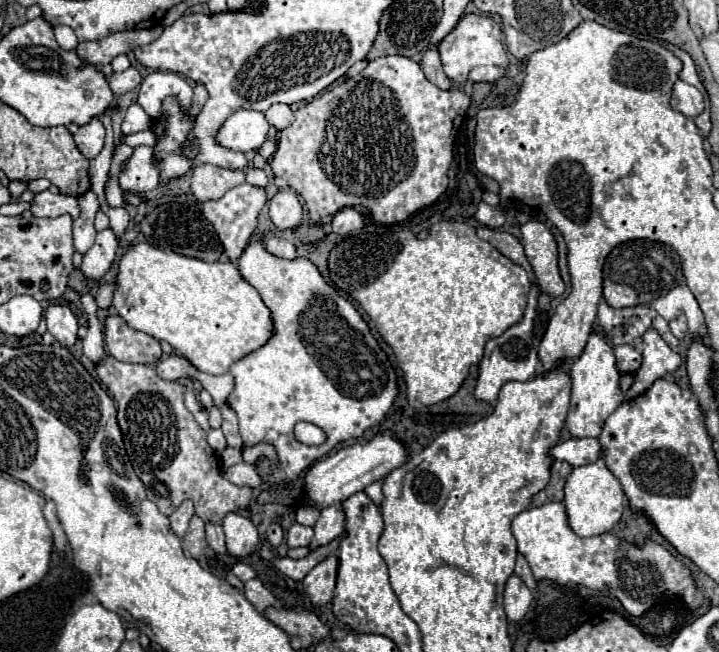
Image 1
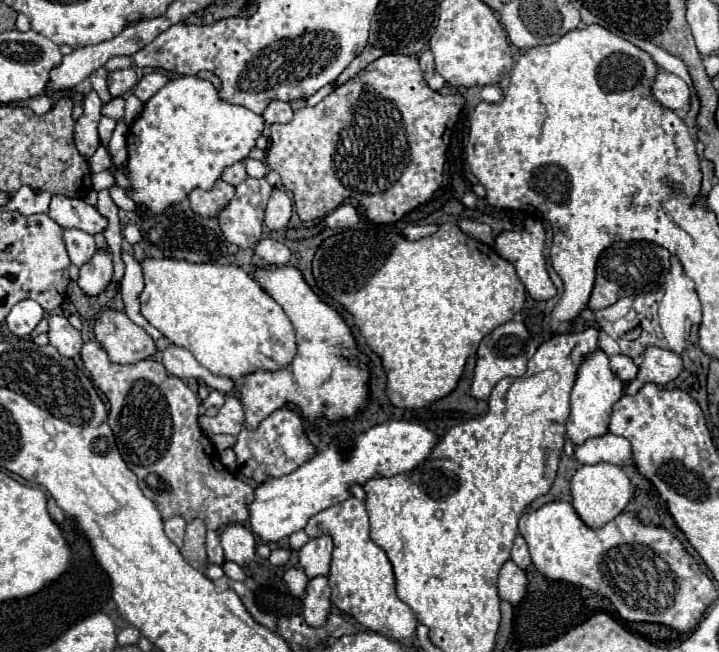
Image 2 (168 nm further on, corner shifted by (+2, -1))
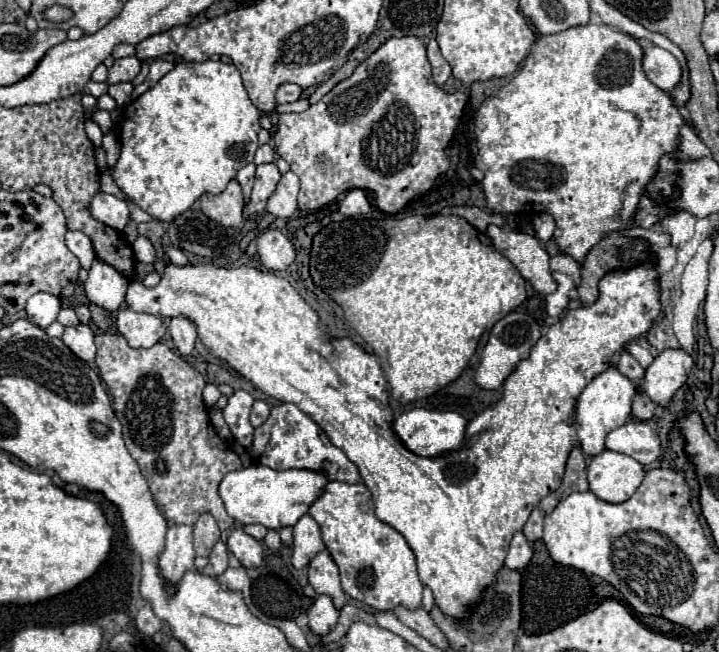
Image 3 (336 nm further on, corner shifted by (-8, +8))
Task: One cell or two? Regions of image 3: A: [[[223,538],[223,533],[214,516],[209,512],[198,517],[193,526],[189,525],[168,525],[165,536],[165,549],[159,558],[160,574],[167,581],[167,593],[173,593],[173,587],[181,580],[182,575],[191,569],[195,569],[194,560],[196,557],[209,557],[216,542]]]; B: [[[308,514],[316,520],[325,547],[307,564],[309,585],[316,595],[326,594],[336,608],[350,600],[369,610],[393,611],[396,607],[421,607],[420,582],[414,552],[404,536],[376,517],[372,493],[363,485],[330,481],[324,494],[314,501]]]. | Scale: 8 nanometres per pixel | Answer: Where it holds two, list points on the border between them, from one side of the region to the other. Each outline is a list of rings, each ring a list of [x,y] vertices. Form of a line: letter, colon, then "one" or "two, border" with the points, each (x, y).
A: two, border (193, 526), (192, 547), (197, 556)
B: two, border (325, 546), (338, 568), (340, 585), (349, 598)

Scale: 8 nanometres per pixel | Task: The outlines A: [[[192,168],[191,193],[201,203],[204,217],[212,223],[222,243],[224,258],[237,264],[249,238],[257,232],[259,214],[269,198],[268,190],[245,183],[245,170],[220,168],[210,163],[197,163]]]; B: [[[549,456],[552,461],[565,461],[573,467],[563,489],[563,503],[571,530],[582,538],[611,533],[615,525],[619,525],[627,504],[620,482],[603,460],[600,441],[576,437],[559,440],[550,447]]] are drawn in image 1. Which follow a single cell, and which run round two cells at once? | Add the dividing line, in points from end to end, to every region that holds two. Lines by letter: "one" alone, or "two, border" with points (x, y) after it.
A: two, border (244, 183), (242, 182), (231, 187), (216, 199), (207, 199), (200, 202)
B: two, border (601, 457), (589, 463), (573, 467)

